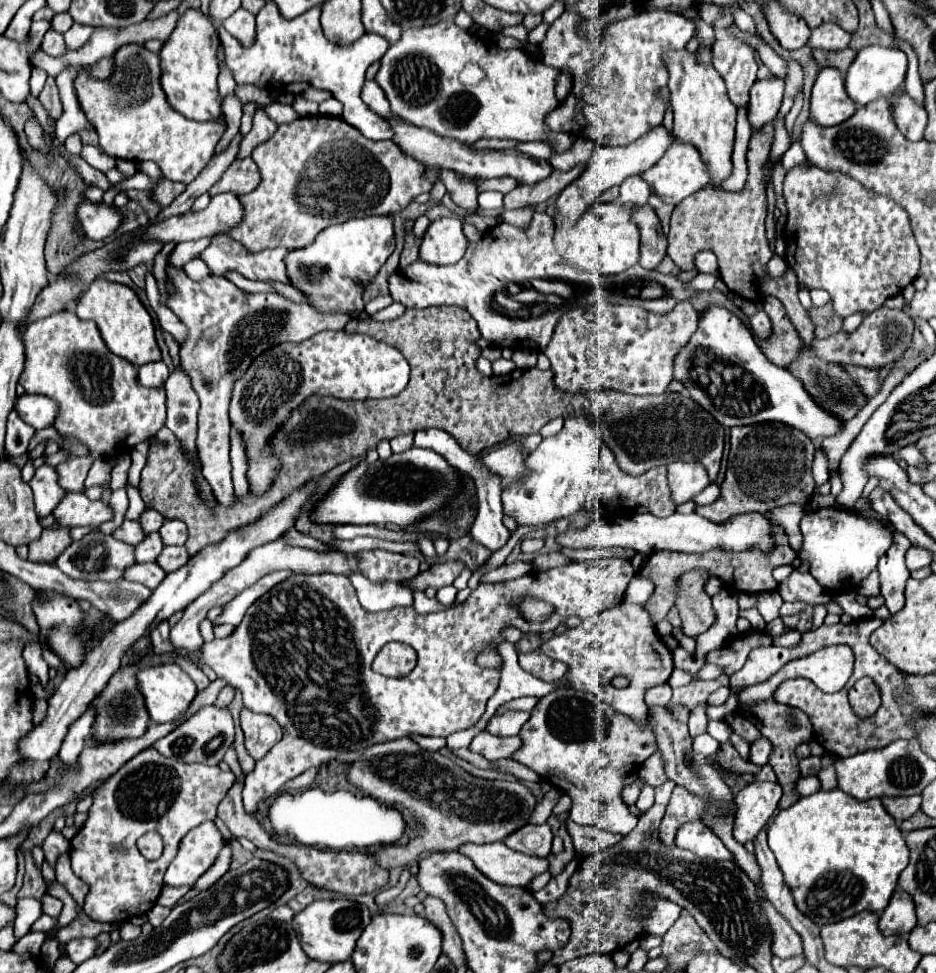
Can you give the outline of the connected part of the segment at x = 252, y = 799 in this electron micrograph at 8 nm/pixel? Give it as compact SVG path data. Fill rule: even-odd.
M612 557L570 563L566 567L556 567L542 573L528 573L511 581L478 585L478 589L472 591L464 603L446 611L420 615L414 611L414 607L394 607L378 613L364 611L348 577L290 575L286 581L278 583L264 597L250 605L242 623L230 637L204 641L200 655L196 657L192 657L186 649L176 649L176 653L184 655L198 667L208 665L220 679L228 679L232 687L242 691L244 705L250 711L274 717L284 731L282 741L276 743L264 759L256 761L254 771L244 779L244 811L254 815L258 805L274 797L286 781L302 775L310 767L320 767L322 763L334 761L338 753L366 749L374 743L410 737L412 733L448 737L454 731L474 727L484 715L488 699L496 693L502 671L502 667L488 669L476 663L476 657L482 649L492 647L498 651L498 645L504 643L502 631L506 627L518 627L520 631L554 631L570 615L588 619L604 609L616 607L622 603L624 591L632 577L634 569L626 559ZM526 595L552 603L556 607L556 615L552 615L548 623L524 623L515 603ZM391 641L408 643L418 653L416 667L404 677L378 675L370 667L380 649ZM306 679L312 679L320 687L316 697L306 695Z

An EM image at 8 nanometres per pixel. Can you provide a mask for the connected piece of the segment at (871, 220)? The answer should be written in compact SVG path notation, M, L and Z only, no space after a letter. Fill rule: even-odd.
M796 165L784 177L784 199L788 221L784 225L786 263L798 275L798 283L806 289L824 289L830 293L832 305L840 317L856 311L874 311L888 297L902 293L914 281L920 269L920 251L910 227L908 213L890 197L862 187L856 179L820 169L818 165Z

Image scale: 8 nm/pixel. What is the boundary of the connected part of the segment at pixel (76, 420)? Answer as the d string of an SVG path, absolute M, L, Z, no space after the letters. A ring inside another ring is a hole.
M68 309L54 313L26 327L24 345L26 365L20 385L26 393L56 399L60 405L54 423L58 433L80 439L92 451L90 457L72 455L56 467L66 491L84 491L84 479L94 459L114 457L124 449L130 451L164 427L164 389L140 385L138 369L106 347L94 321L76 319L76 313L68 313Z

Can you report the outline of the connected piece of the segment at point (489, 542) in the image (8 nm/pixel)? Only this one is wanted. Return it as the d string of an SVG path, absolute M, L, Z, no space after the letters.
M426 429L426 431L418 431L414 435L414 445L416 447L424 447L424 449L432 449L440 455L444 455L448 459L448 463L452 463L456 469L460 469L462 473L466 473L476 485L476 497L478 497L478 515L476 515L476 521L470 529L470 535L480 541L484 547L488 547L492 553L496 553L498 549L502 549L506 545L506 541L510 539L510 531L504 527L502 523L502 501L500 501L500 495L502 495L502 481L498 475L494 475L492 471L488 471L488 467L482 463L482 457L480 455L470 455L468 451L464 451L456 439L452 439L452 435L444 435L444 431L436 431L436 429Z

